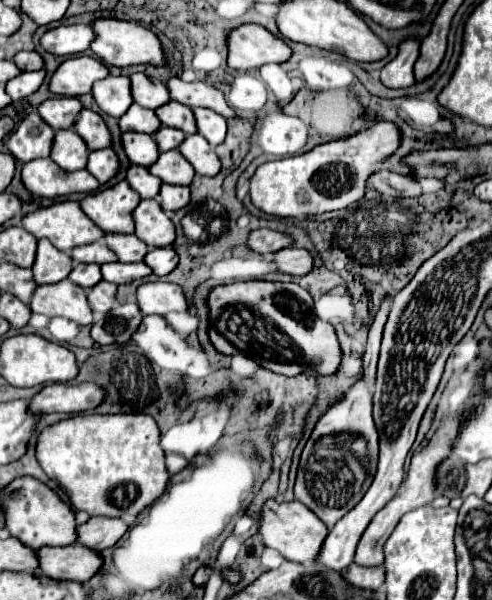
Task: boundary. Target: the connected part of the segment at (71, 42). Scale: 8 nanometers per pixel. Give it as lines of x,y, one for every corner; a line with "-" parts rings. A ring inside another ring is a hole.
70,25
70,27
56,27
44,33
42,47
48,53
72,57
84,53
92,41
94,41
94,29
90,25

